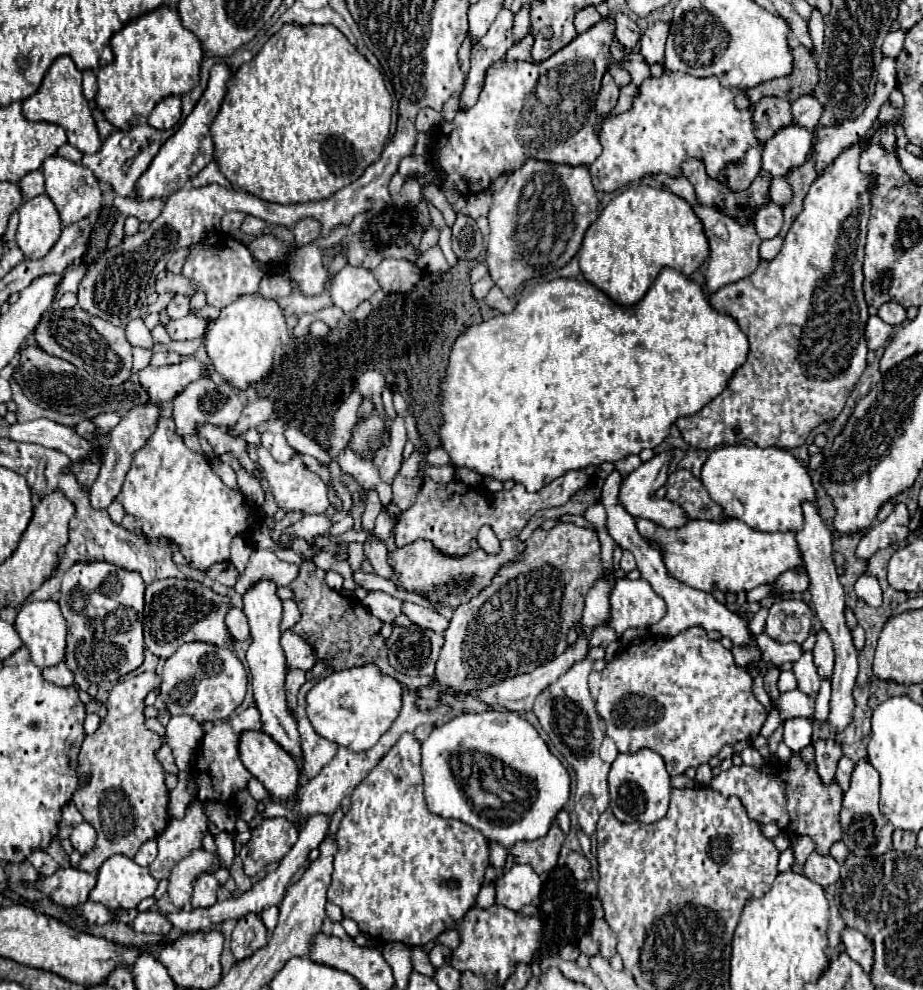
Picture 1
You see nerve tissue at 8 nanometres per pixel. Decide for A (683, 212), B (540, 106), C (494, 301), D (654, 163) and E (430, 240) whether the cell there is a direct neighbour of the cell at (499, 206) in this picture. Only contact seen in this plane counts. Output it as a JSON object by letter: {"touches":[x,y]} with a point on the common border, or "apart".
{"A":{"touches":[586,231]},"B":{"touches":[548,161]},"C":{"touches":[503,292]},"D":{"touches":[591,181]},"E":"apart"}

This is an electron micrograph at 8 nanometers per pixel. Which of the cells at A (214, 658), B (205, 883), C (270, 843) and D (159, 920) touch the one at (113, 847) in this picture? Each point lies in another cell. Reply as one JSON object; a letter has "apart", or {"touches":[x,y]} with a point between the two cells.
{"A":{"touches":[160,682]},"B":"apart","C":"apart","D":"apart"}

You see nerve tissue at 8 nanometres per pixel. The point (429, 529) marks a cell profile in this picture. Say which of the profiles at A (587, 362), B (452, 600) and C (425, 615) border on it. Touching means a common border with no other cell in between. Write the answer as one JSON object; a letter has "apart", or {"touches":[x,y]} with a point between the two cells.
{"A":{"touches":[549,482]},"B":{"touches":[435,547]},"C":"apart"}

